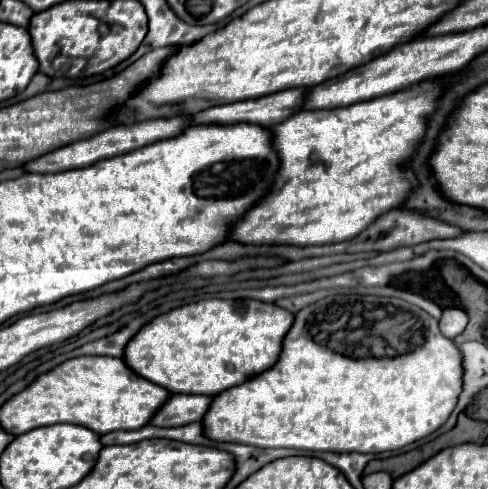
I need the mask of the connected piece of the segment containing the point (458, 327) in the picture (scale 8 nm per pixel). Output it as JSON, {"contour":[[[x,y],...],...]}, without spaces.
{"contour":[[[446,308],[442,310],[442,318],[440,318],[440,332],[446,338],[454,338],[458,336],[468,324],[468,316],[464,310],[460,308]]]}

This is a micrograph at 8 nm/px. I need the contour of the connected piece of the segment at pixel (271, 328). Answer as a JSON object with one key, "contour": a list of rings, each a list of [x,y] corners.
{"contour":[[[222,298],[198,300],[198,302],[192,302],[192,304],[178,306],[178,308],[170,310],[170,312],[164,312],[164,314],[152,318],[148,324],[144,324],[144,326],[138,330],[138,334],[126,344],[126,348],[124,348],[124,358],[122,358],[122,360],[124,360],[138,376],[142,376],[142,378],[146,378],[146,380],[150,380],[150,382],[166,388],[168,392],[170,392],[170,390],[188,390],[190,394],[216,396],[216,394],[220,394],[220,392],[224,392],[224,390],[228,390],[228,388],[232,388],[232,386],[236,386],[236,384],[242,384],[242,382],[248,380],[248,378],[252,378],[252,376],[268,370],[270,366],[274,366],[274,362],[278,360],[278,352],[282,350],[282,336],[284,336],[284,332],[290,330],[290,328],[288,328],[290,322],[294,322],[294,318],[292,318],[290,312],[286,312],[284,308],[278,308],[278,306],[274,306],[274,304],[266,304],[266,302],[258,302],[258,300],[222,300]]]}

